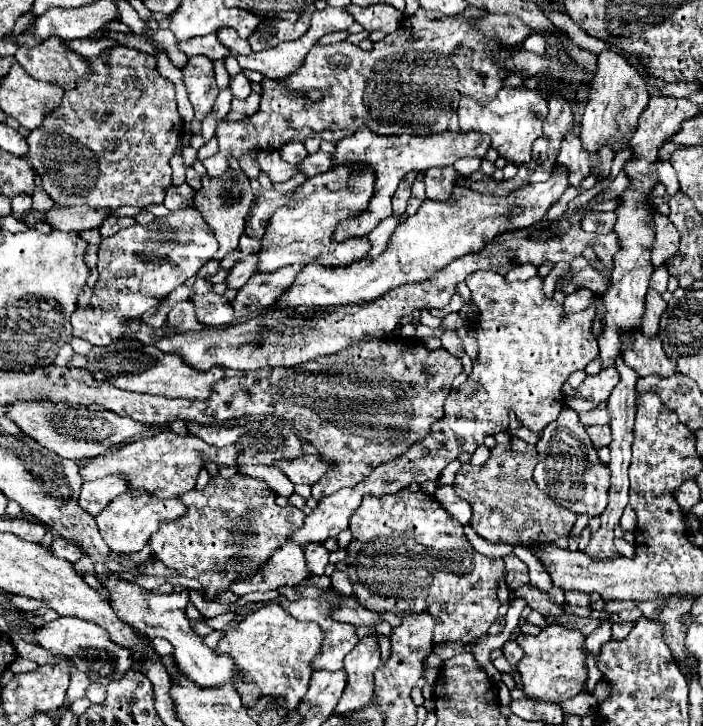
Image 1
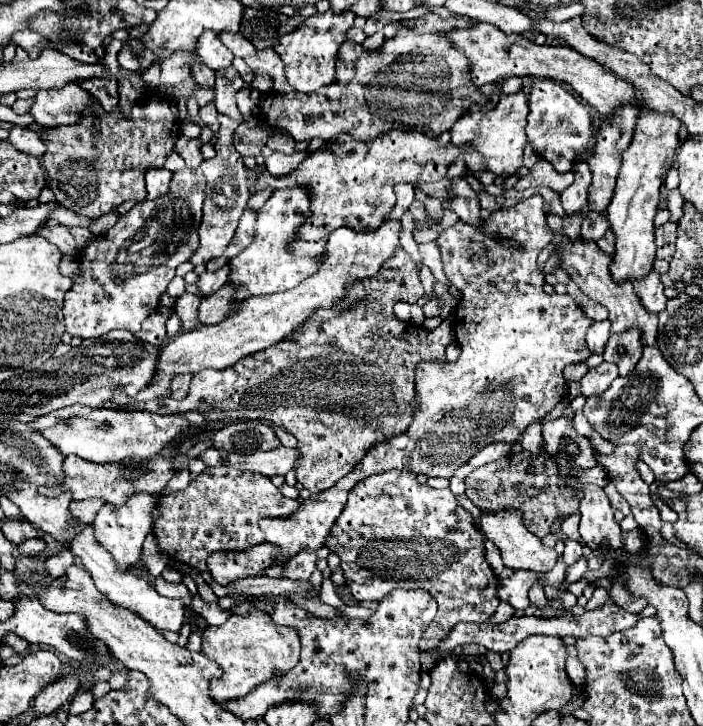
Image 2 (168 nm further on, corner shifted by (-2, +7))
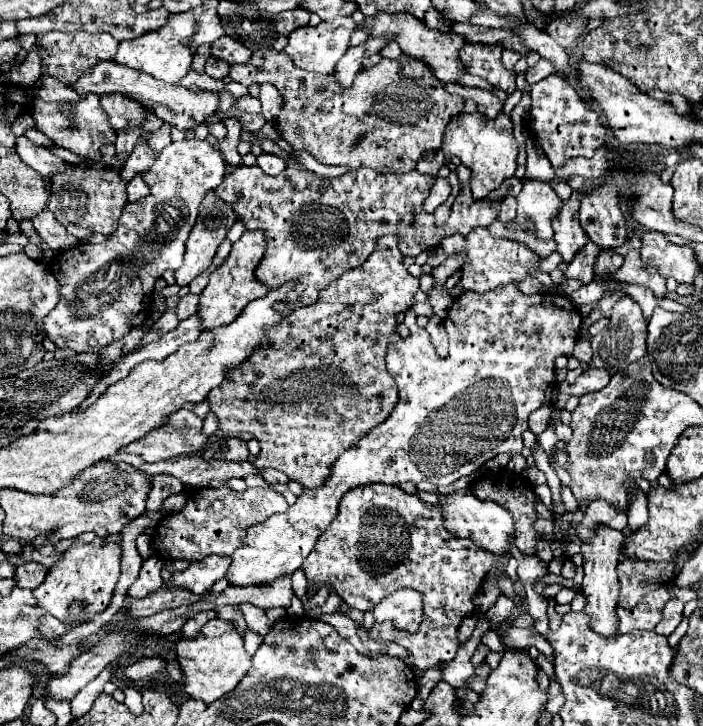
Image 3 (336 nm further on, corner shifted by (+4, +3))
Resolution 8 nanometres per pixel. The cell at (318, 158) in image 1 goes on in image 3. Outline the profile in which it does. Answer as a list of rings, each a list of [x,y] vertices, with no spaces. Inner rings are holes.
[[[262,153],[262,155],[258,157],[258,167],[260,167],[264,173],[278,175],[278,173],[286,167],[286,163],[284,163],[284,159],[280,159],[278,155],[272,155],[272,153]]]

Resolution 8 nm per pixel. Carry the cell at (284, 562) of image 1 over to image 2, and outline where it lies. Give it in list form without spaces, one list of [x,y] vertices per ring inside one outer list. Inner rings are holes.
[[[260,543],[250,549],[236,551],[216,551],[208,557],[208,573],[220,585],[226,585],[234,579],[258,575],[262,569],[274,565],[274,547]]]

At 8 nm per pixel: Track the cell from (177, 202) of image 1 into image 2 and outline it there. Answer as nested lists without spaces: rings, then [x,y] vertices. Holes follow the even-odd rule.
[[[156,167],[156,169],[146,169],[144,173],[144,181],[146,181],[146,199],[156,199],[168,193],[170,189],[170,177],[172,173],[164,167]]]

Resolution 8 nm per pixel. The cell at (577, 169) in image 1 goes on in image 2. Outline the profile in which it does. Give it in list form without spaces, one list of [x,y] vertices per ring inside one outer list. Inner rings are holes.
[[[578,161],[578,165],[574,165],[574,173],[576,173],[576,179],[574,179],[572,187],[568,187],[560,193],[560,201],[562,201],[566,217],[572,217],[582,211],[582,207],[586,205],[588,187],[592,183],[592,173],[586,163]]]

